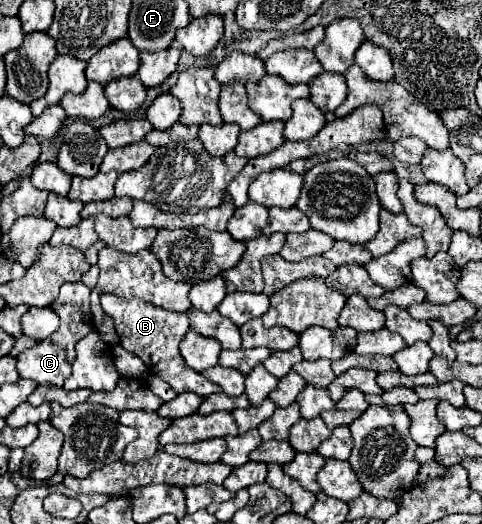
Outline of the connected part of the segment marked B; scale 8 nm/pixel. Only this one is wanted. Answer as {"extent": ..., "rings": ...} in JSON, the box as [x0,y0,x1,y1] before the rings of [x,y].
{"extent":[100,294,220,398],"rings":[[[102,294],[100,302],[104,312],[108,312],[108,316],[114,318],[116,332],[120,336],[120,346],[124,346],[124,350],[128,350],[130,354],[136,354],[148,366],[148,370],[152,374],[156,374],[158,378],[162,378],[164,382],[168,382],[172,386],[172,390],[176,390],[176,394],[194,392],[194,394],[206,398],[214,392],[220,392],[220,386],[212,384],[200,372],[192,370],[180,356],[178,344],[182,342],[184,334],[190,330],[188,314],[164,310],[164,308],[158,308],[158,306],[152,306],[152,304],[140,302],[140,300],[118,298],[114,294]]]}

